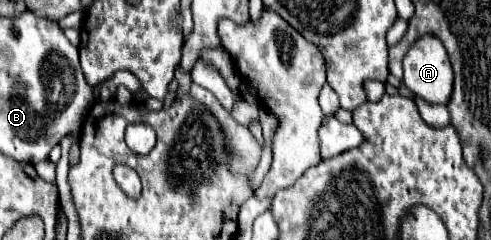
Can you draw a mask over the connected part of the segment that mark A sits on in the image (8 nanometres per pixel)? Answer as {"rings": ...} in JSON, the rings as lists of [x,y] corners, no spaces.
{"rings":[[[421,37],[405,55],[403,59],[403,83],[411,89],[413,95],[421,97],[423,101],[431,105],[447,105],[453,91],[453,69],[447,57],[447,51],[443,49],[441,41],[435,37]]]}

